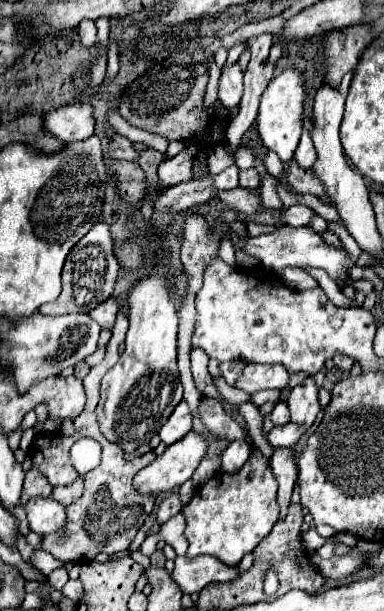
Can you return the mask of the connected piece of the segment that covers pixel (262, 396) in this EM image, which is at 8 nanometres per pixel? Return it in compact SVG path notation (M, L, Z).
M258 390L256 394L250 394L250 400L252 400L256 406L262 406L262 404L268 402L268 400L278 402L278 396L276 396L272 390Z

